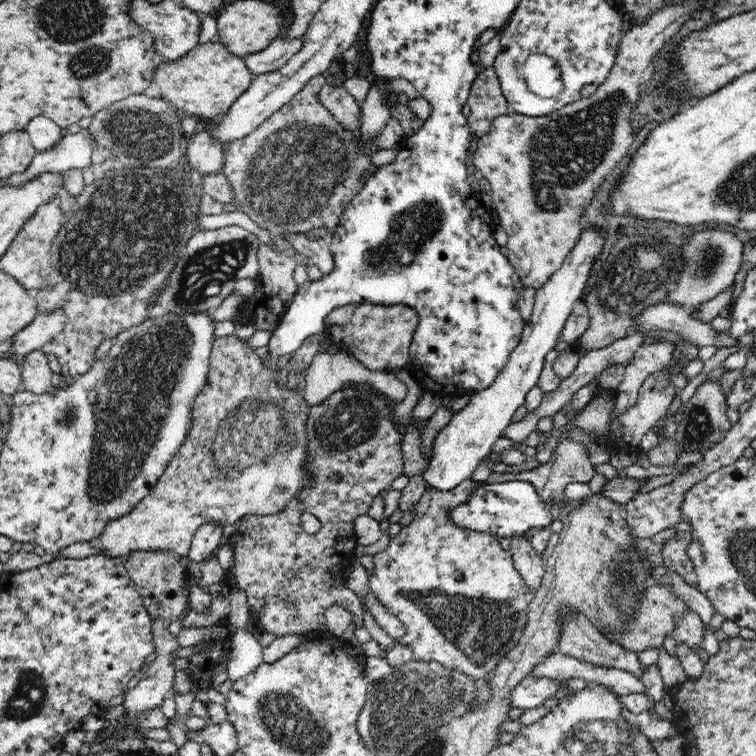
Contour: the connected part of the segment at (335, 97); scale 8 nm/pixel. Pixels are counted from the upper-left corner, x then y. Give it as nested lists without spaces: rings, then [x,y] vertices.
[[[325,84],[316,99],[332,113],[332,117],[344,129],[357,132],[362,118],[361,107],[345,87],[332,87]]]

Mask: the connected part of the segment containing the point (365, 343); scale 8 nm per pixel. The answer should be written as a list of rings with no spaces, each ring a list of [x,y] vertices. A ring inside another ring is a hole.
[[[361,304],[353,310],[350,321],[343,326],[345,336],[341,345],[347,353],[369,370],[395,371],[410,365],[409,348],[418,323],[418,313],[412,307]]]

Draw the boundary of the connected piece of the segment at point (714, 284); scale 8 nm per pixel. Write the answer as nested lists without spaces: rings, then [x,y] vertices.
[[[704,229],[701,232],[690,235],[688,242],[682,246],[682,254],[685,260],[683,269],[673,291],[669,292],[668,302],[672,304],[688,304],[690,308],[712,300],[716,294],[726,290],[735,282],[736,274],[742,264],[742,243],[738,237],[730,231],[718,229]]]

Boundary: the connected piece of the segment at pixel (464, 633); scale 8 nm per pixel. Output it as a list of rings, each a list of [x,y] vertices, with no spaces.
[[[471,478],[456,486],[456,489],[450,492],[441,492],[440,490],[426,490],[420,504],[416,506],[414,518],[410,518],[408,526],[402,526],[398,535],[389,540],[388,547],[373,556],[375,570],[373,576],[369,577],[369,588],[375,592],[375,595],[383,600],[383,604],[389,606],[389,611],[404,624],[405,634],[395,640],[395,644],[408,645],[412,649],[414,661],[436,661],[446,669],[454,669],[475,679],[485,679],[492,670],[496,668],[498,662],[502,661],[504,655],[516,646],[523,634],[526,623],[526,612],[528,603],[530,602],[533,592],[524,582],[522,575],[517,571],[515,562],[508,549],[504,549],[500,545],[499,536],[482,532],[481,530],[470,530],[465,526],[458,526],[453,522],[449,512],[458,508],[458,506],[466,506],[472,500],[472,496],[476,494],[476,490],[480,490],[481,482],[473,481]]]

